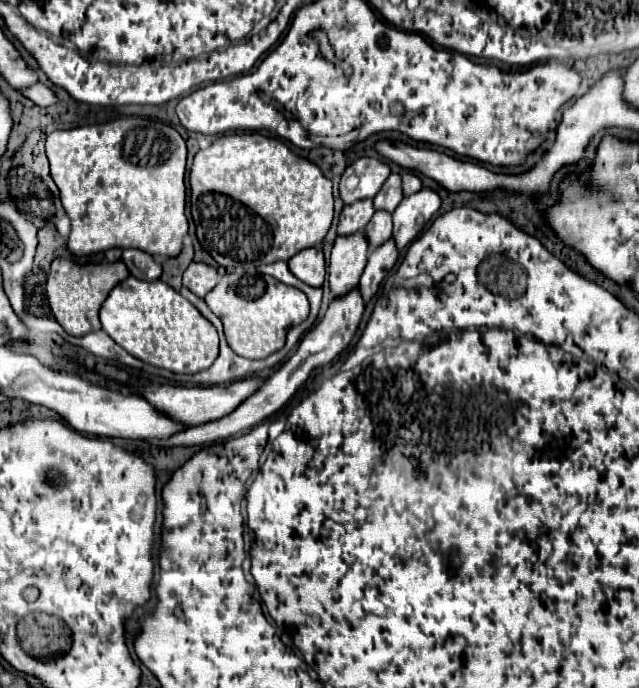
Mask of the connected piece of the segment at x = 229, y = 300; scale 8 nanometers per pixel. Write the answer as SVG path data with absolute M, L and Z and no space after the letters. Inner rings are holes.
M251 262L235 264L231 272L225 272L217 286L205 296L205 302L211 312L221 318L227 344L235 354L243 354L245 358L265 358L281 350L287 330L295 320L305 320L309 316L309 300L301 290L257 272Z

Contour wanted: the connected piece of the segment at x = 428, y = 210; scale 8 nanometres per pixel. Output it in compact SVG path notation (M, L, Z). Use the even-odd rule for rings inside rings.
M421 188L419 192L405 196L393 212L393 238L397 248L403 250L409 242L413 242L435 212L441 206L441 198L431 188Z

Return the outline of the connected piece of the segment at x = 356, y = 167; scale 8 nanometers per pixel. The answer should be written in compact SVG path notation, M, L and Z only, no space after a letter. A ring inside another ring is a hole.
M369 156L355 160L341 176L339 194L341 194L343 202L349 204L349 202L355 202L355 200L361 200L361 198L373 198L379 192L379 188L383 186L383 182L387 180L389 172L391 170L383 160L369 158ZM351 176L355 176L355 180L357 180L355 188L347 184L347 180Z

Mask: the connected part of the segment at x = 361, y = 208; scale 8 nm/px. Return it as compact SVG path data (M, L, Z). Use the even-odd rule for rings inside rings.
M363 200L363 202L355 202L351 206L343 206L337 232L341 236L347 236L347 234L363 230L367 226L367 222L371 220L373 212L375 212L375 208L373 208L371 200Z

